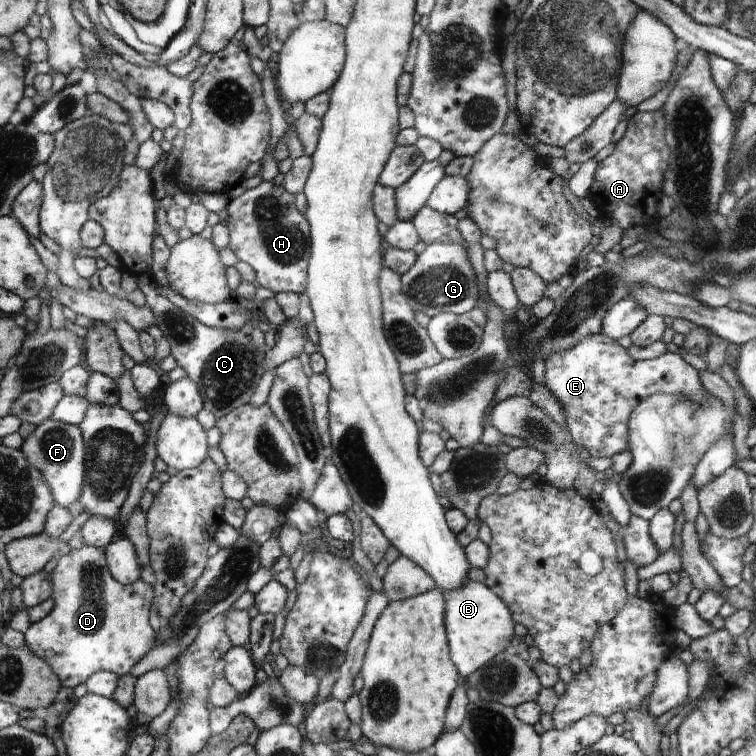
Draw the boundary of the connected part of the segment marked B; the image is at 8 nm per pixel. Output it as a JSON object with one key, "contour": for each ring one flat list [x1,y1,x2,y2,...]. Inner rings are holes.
{"contour":[[466,580,459,588,448,591,448,635,452,640,452,659,460,664,460,675,468,676,491,663,506,650,514,638,511,609,492,589,480,582]]}

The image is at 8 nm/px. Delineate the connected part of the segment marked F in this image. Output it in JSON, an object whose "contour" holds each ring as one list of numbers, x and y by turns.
{"contour":[[48,419,42,424,37,424,36,430,24,440,20,449,31,464,50,482,56,503,62,507,70,508,72,502,78,502,83,493,84,459,87,454,80,430,79,426]]}

